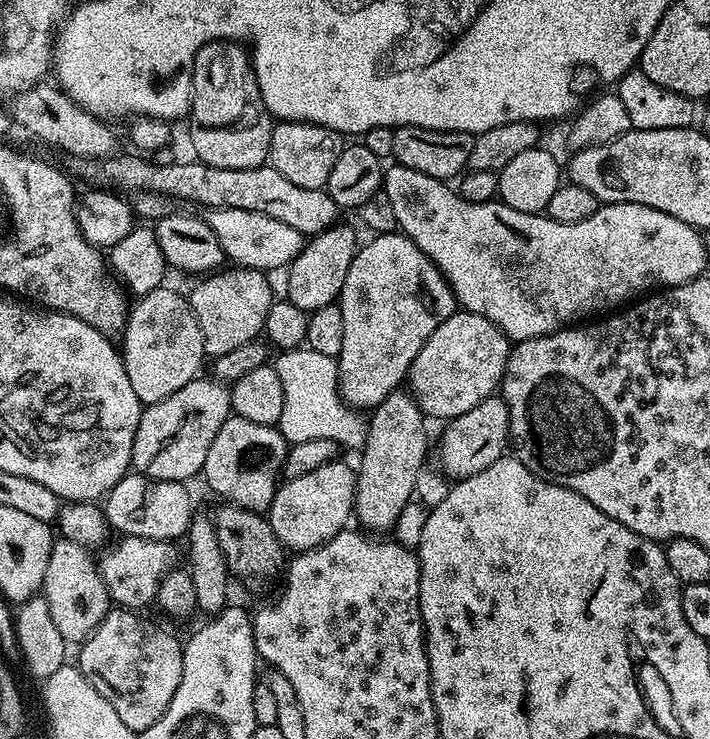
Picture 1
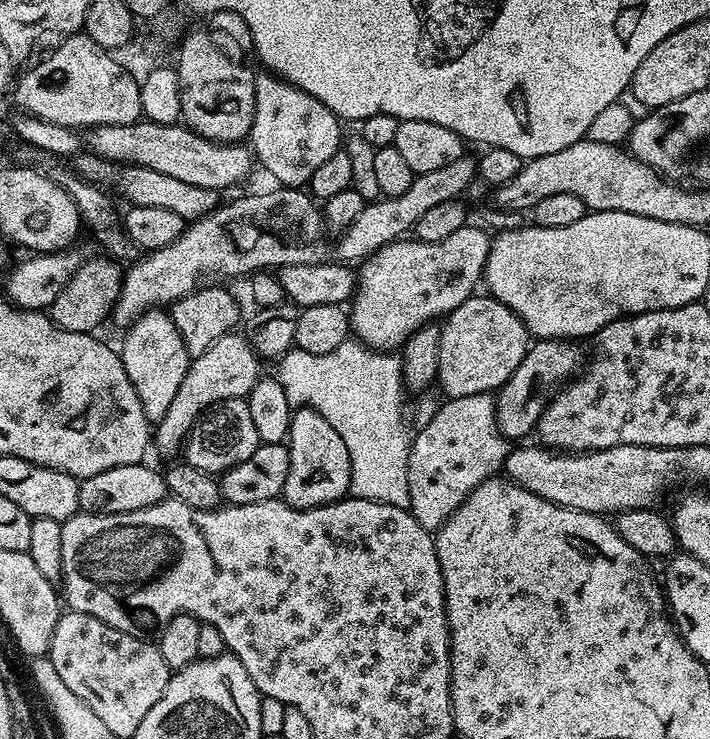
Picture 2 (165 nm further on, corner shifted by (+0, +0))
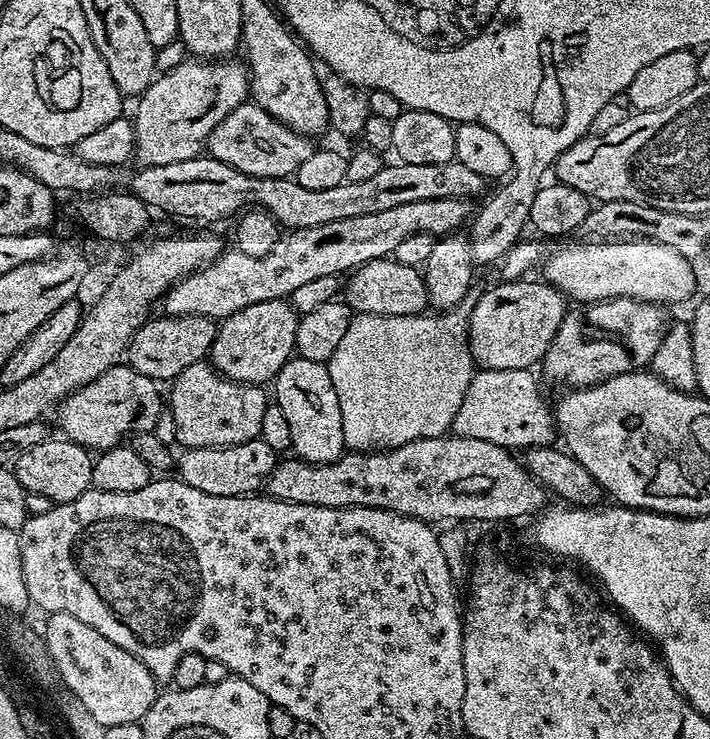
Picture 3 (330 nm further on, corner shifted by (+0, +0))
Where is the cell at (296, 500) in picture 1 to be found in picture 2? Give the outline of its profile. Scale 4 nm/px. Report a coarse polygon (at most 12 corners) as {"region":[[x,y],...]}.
{"region":[[292,413],[282,493],[295,508],[349,495],[350,450],[322,414]]}

